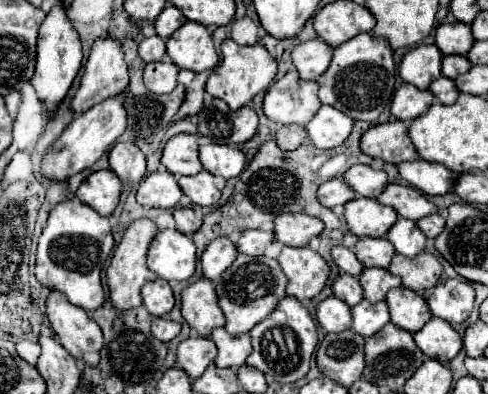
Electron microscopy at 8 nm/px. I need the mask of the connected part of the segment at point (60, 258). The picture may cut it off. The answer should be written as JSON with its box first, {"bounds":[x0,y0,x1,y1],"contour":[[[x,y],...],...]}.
{"bounds":[35,198,113,312],"contour":[[[77,198],[61,202],[51,210],[47,226],[39,238],[35,276],[41,286],[61,290],[75,306],[81,306],[87,312],[99,310],[105,304],[101,268],[105,266],[111,250],[113,236],[107,218],[99,216],[93,208],[81,204]]]}

